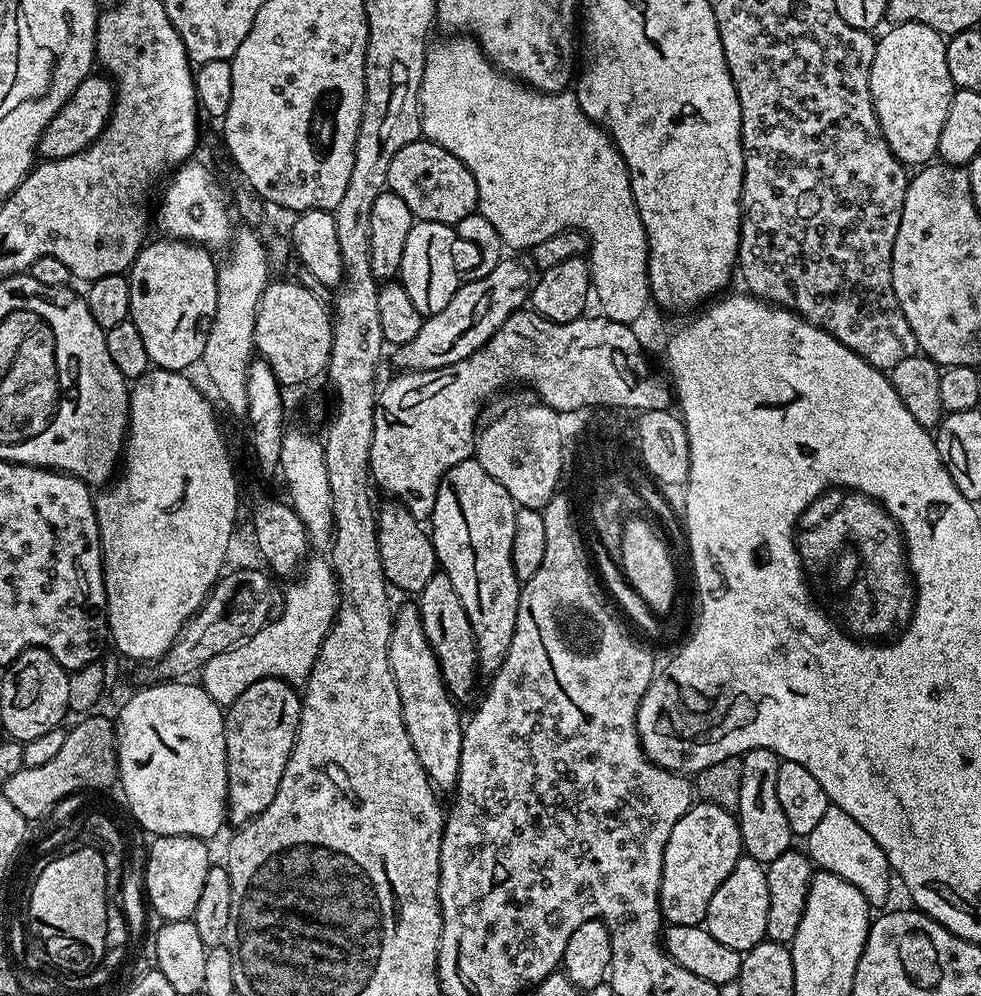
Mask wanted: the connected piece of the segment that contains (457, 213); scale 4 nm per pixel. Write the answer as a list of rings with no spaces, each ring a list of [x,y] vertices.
[[[419,139],[402,146],[398,154],[394,154],[394,162],[390,162],[387,187],[406,206],[410,206],[416,220],[429,220],[443,224],[456,225],[462,218],[473,215],[477,211],[476,199],[478,186],[474,182],[474,174],[450,154],[450,150],[442,150],[433,140]]]

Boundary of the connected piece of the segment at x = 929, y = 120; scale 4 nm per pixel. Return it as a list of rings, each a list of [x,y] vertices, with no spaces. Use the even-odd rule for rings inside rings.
[[[898,24],[889,29],[884,37],[876,40],[874,62],[870,66],[870,94],[874,110],[882,134],[900,163],[924,166],[939,153],[942,126],[946,126],[946,114],[950,114],[954,85],[950,70],[946,70],[946,40],[925,24]]]

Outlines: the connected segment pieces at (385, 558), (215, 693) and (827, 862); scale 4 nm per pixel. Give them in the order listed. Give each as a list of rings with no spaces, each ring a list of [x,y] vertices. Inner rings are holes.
[[[395,501],[379,509],[377,513],[376,541],[385,580],[391,587],[396,587],[412,594],[419,594],[427,582],[439,569],[439,560],[433,548],[432,539],[427,534],[421,521],[416,520],[406,508]]]
[[[315,558],[309,559],[302,575],[289,584],[292,585],[285,587],[282,592],[282,611],[279,616],[269,620],[266,627],[258,630],[258,634],[250,637],[239,650],[223,652],[206,662],[202,670],[202,686],[216,704],[229,706],[248,686],[264,677],[276,677],[289,682],[307,681],[322,642],[328,637],[336,620],[340,588],[336,585],[336,574],[331,563],[327,559]]]
[[[828,807],[818,826],[810,830],[806,844],[806,855],[817,869],[838,874],[838,878],[846,878],[850,886],[858,886],[873,909],[880,910],[887,905],[884,903],[892,892],[894,873],[888,866],[886,854],[882,854],[882,846],[878,846],[878,842],[874,842],[874,838],[870,838],[870,834],[866,834],[866,830],[862,830],[862,826],[858,826],[858,822],[846,814],[846,810]]]

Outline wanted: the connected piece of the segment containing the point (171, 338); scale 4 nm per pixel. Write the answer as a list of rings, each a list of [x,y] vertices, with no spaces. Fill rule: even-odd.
[[[159,238],[145,243],[136,256],[136,261],[128,269],[128,285],[130,286],[130,319],[138,326],[138,334],[142,334],[142,343],[146,345],[149,361],[157,368],[165,368],[171,372],[184,372],[192,363],[199,361],[204,355],[206,338],[216,313],[217,261],[212,261],[213,253],[209,249],[190,244],[187,240]]]

